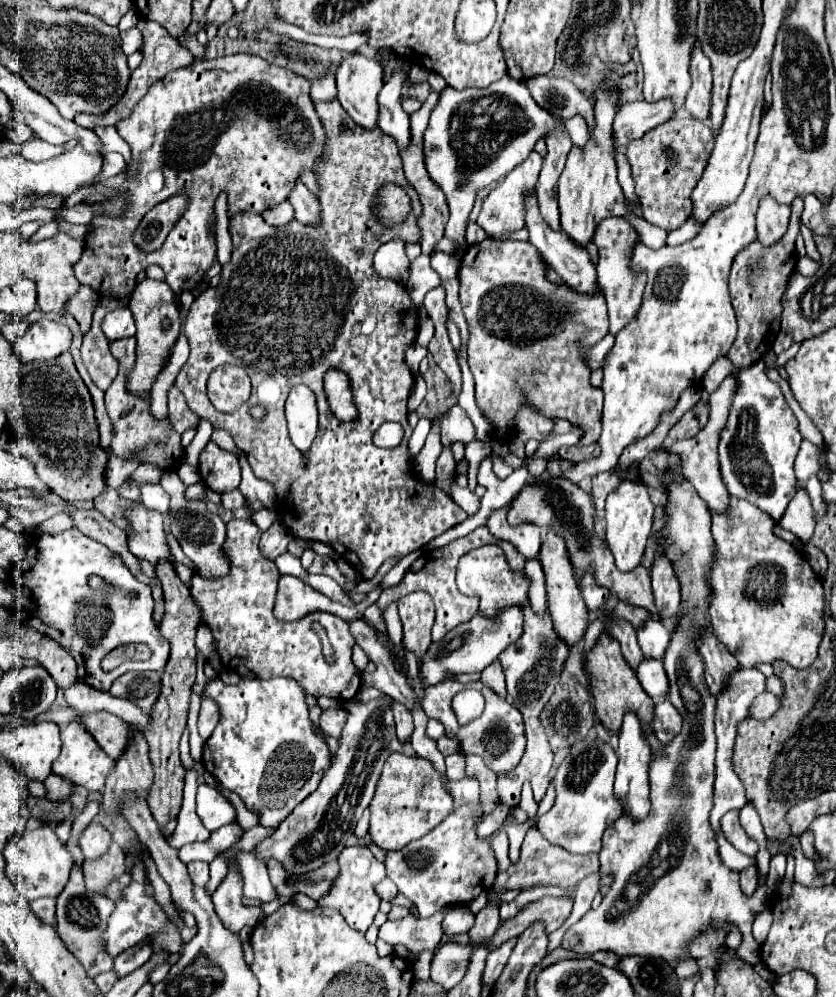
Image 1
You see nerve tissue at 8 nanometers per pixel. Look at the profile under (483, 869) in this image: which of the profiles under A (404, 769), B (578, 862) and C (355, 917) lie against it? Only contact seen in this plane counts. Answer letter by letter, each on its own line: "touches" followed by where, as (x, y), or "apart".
A: touches (424, 834)
B: touches (494, 880)
C: touches (384, 869)

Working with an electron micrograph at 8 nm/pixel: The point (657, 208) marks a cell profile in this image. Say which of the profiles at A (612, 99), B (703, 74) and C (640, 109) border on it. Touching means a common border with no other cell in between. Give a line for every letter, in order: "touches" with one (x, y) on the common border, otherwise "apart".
A: touches (626, 206)
B: touches (693, 116)
C: touches (651, 129)

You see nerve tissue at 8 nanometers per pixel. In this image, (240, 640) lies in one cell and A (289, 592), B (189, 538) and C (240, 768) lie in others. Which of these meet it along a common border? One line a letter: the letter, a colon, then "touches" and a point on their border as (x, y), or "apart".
A: touches (302, 616)
B: touches (226, 555)
C: touches (285, 676)

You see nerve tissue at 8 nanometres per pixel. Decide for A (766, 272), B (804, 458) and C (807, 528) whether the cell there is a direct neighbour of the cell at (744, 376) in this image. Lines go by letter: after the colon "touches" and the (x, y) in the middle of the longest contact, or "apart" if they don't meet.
A: touches (751, 364)
B: touches (794, 460)
C: touches (787, 505)

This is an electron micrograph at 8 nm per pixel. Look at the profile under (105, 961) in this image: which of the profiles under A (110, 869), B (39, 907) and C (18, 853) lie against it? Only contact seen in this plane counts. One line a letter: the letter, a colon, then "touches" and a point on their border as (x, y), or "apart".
A: touches (86, 886)
B: touches (55, 912)
C: touches (67, 882)

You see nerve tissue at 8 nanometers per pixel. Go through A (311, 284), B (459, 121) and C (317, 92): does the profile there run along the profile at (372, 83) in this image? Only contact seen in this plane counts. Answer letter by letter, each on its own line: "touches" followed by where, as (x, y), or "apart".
A: touches (351, 117)
B: apart
C: touches (336, 86)

